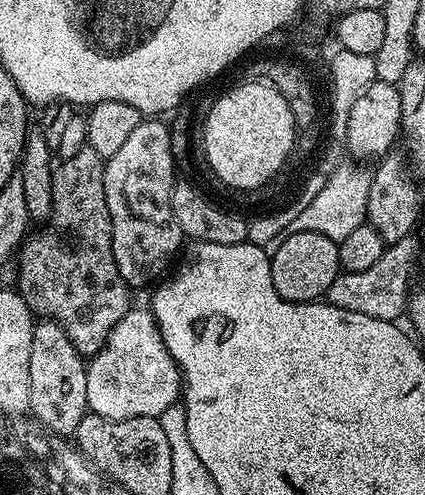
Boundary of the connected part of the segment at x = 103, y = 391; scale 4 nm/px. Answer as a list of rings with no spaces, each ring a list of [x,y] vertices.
[[[134,306],[115,324],[105,344],[88,360],[85,372],[89,411],[99,417],[160,417],[183,395],[181,371],[171,353],[167,353],[157,322],[148,306]]]

